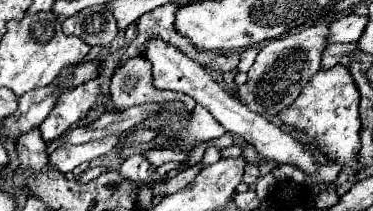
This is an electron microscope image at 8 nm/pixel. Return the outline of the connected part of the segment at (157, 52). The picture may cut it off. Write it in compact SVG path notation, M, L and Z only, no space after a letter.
M154 38L154 40L148 40L144 58L150 60L152 66L154 66L152 68L154 88L182 92L182 94L194 98L198 104L206 106L212 112L216 122L220 122L226 128L226 132L242 136L246 142L250 142L258 150L258 154L270 158L270 160L276 160L278 164L296 164L306 174L316 172L316 158L312 156L312 152L298 138L292 138L292 134L288 130L280 130L280 126L268 122L264 116L244 108L244 104L238 98L234 98L230 94L230 90L220 86L200 64L196 64L194 60L184 56L180 50L176 50L170 44L164 44L162 40Z

